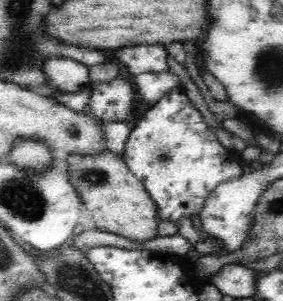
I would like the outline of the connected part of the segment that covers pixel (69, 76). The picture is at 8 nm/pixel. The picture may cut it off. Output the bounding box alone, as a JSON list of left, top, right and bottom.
[39,58,88,97]

